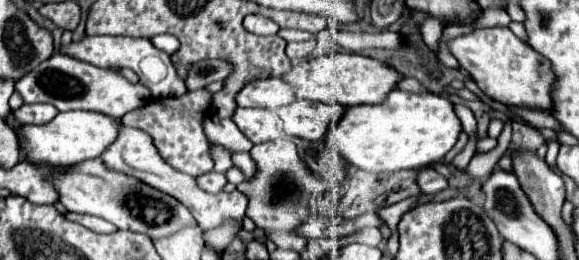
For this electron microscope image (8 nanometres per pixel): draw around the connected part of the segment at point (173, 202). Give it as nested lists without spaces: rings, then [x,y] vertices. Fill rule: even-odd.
[[[100,158],[78,162],[76,166],[64,166],[64,170],[54,170],[48,178],[52,186],[56,186],[60,202],[66,210],[100,216],[120,230],[132,230],[148,234],[150,238],[162,238],[194,224],[190,210],[176,198],[160,190],[152,190],[152,186],[144,186],[144,182],[128,178],[128,174],[116,174],[116,170],[108,170],[108,166],[100,162]]]

